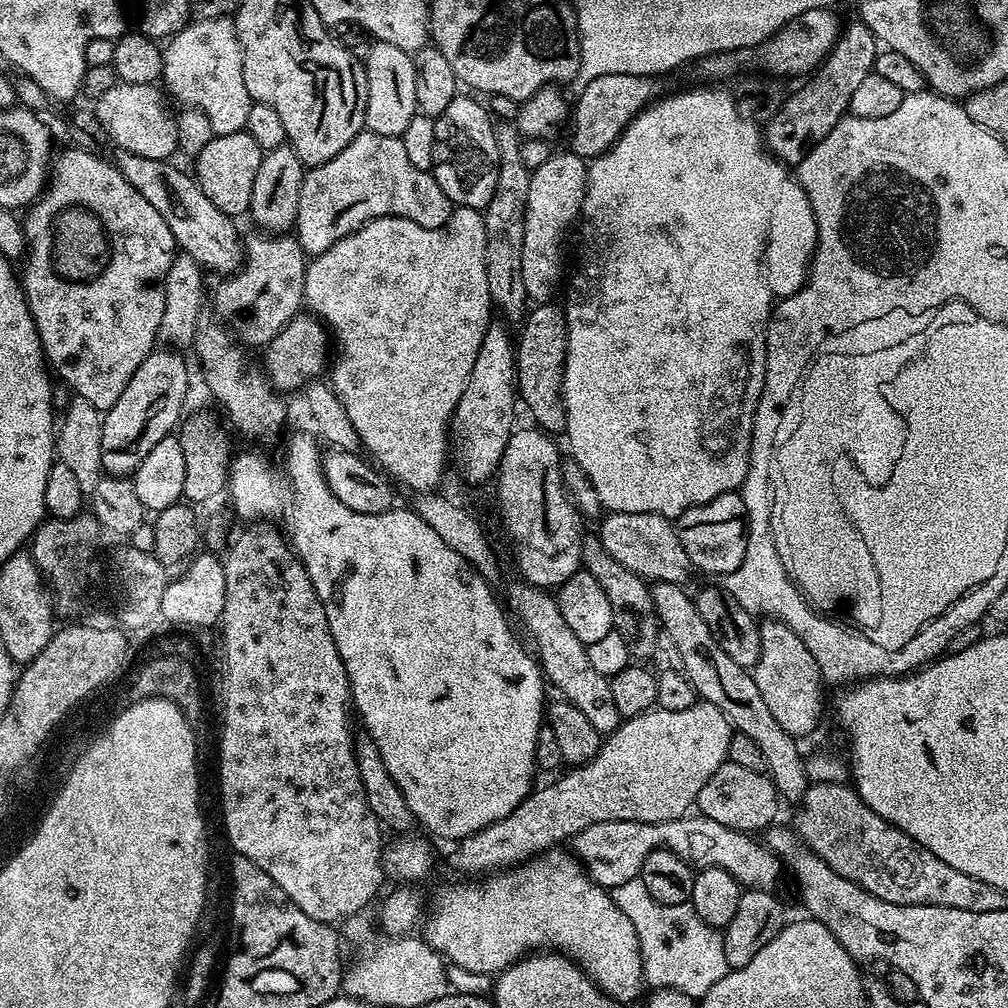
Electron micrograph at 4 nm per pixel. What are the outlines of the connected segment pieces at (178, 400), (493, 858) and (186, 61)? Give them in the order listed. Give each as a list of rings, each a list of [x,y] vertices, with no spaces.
[[[168,348],[155,349],[131,376],[114,406],[103,413],[102,462],[107,475],[133,475],[150,450],[179,425],[190,384],[188,366],[181,356]]]
[[[697,702],[686,710],[666,710],[657,707],[650,712],[643,712],[641,716],[629,716],[616,729],[607,733],[606,739],[601,743],[598,754],[590,762],[581,764],[568,770],[565,776],[557,775],[553,784],[548,784],[545,788],[537,787],[529,792],[528,797],[524,799],[517,808],[510,814],[506,814],[506,818],[502,818],[498,822],[494,822],[490,826],[486,826],[481,832],[470,834],[464,840],[459,841],[455,845],[456,848],[452,852],[452,868],[456,872],[461,872],[464,878],[480,878],[485,874],[495,873],[497,870],[508,870],[513,866],[519,866],[525,860],[531,860],[533,856],[539,856],[547,853],[549,850],[555,849],[565,840],[571,841],[586,826],[597,824],[598,822],[610,822],[611,820],[633,820],[634,822],[666,822],[667,820],[676,820],[679,816],[685,815],[695,805],[696,795],[702,790],[702,786],[706,785],[707,780],[722,764],[728,760],[728,747],[730,746],[730,738],[734,734],[732,723],[726,718],[726,714],[722,714],[722,710],[718,710],[718,706]]]
[[[219,16],[213,20],[193,19],[178,35],[167,41],[163,53],[163,87],[168,92],[172,91],[181,100],[181,105],[202,110],[206,118],[210,118],[210,126],[217,136],[245,131],[246,118],[250,118],[250,106],[254,102],[250,98],[250,90],[246,90],[246,78],[242,78],[242,50],[236,37],[236,25],[229,17]]]

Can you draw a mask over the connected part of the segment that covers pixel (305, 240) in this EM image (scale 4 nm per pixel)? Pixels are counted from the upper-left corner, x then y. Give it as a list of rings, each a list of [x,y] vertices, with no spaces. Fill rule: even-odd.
[[[359,132],[330,162],[309,167],[304,174],[302,194],[298,202],[298,214],[294,225],[294,235],[309,257],[322,254],[342,238],[359,230],[363,224],[376,220],[379,216],[404,216],[418,222],[418,226],[442,228],[452,217],[454,205],[451,198],[438,186],[431,171],[423,172],[406,158],[406,146],[402,146],[399,136]]]

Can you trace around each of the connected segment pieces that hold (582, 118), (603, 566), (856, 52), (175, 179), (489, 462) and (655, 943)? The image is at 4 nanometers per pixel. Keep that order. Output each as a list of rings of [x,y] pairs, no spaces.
[[[602,74],[602,78],[594,78],[594,82],[583,85],[579,89],[580,97],[574,100],[574,111],[570,116],[571,151],[585,158],[595,158],[610,150],[612,143],[624,133],[628,123],[657,99],[656,83],[651,76]]]
[[[585,535],[584,546],[580,550],[580,563],[583,571],[589,572],[598,582],[598,586],[606,590],[606,598],[610,598],[612,627],[626,638],[629,653],[637,661],[647,661],[644,659],[655,654],[656,639],[661,639],[662,636],[660,619],[656,616],[656,607],[652,601],[651,587],[643,577],[612,558],[603,548],[599,535]]]
[[[859,18],[853,20],[853,24],[845,23],[843,25],[832,52],[825,57],[814,74],[809,75],[804,80],[806,81],[805,84],[797,92],[792,92],[785,100],[783,97],[779,101],[776,112],[763,125],[764,147],[785,166],[803,165],[806,154],[810,154],[810,150],[814,150],[814,146],[818,146],[818,142],[822,142],[822,138],[826,138],[826,134],[830,134],[830,130],[834,130],[836,123],[844,119],[848,112],[850,94],[854,94],[854,89],[875,69],[876,53],[878,51],[877,33],[871,32],[863,20]]]
[[[121,150],[116,154],[117,156],[114,156],[116,168],[126,178],[126,182],[130,182],[130,186],[134,186],[134,190],[138,190],[138,194],[142,194],[142,198],[146,198],[146,202],[150,202],[150,206],[154,206],[158,214],[162,214],[166,226],[170,226],[170,234],[176,240],[179,251],[190,254],[190,258],[194,258],[194,262],[198,262],[200,267],[209,273],[233,274],[240,271],[244,262],[244,244],[242,236],[240,240],[239,230],[236,229],[237,221],[233,217],[222,214],[222,210],[218,210],[218,206],[214,206],[214,202],[210,202],[210,198],[202,194],[195,175],[174,170],[174,166],[168,160],[144,158],[141,154]]]
[[[499,322],[489,324],[488,329],[486,330],[486,338],[482,338],[482,346],[478,350],[478,358],[474,362],[474,370],[470,370],[470,378],[468,379],[466,390],[462,390],[462,398],[458,402],[456,413],[452,415],[452,423],[450,425],[450,444],[453,449],[457,448],[458,451],[464,452],[464,476],[472,484],[480,484],[483,480],[491,481],[493,477],[495,477],[496,469],[500,466],[502,454],[506,450],[506,446],[510,442],[513,431],[518,424],[518,421],[516,421],[516,404],[518,408],[518,389],[516,386],[516,346],[513,333],[512,336],[508,333],[507,326],[509,327],[509,325],[507,323],[504,324],[499,324]]]
[[[639,877],[611,889],[619,909],[634,925],[642,954],[645,981],[663,990],[683,993],[698,1000],[730,970],[723,935],[702,922],[688,904],[662,904],[646,892]]]

